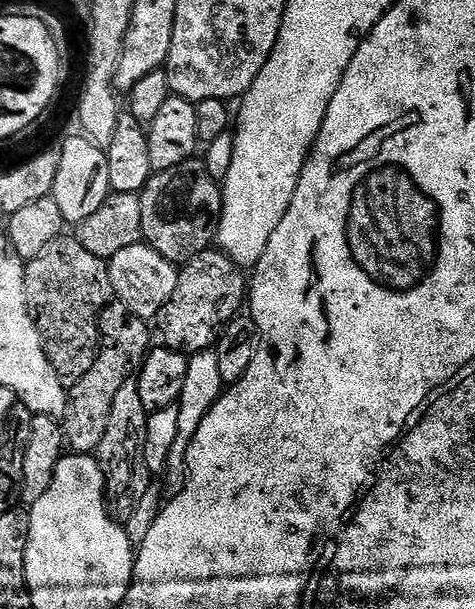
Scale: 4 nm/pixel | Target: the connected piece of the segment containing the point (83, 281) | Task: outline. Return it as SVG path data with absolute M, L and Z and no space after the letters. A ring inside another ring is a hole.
M61 236L46 244L38 256L27 259L24 268L24 291L28 301L28 309L32 311L36 319L36 327L40 333L40 339L44 342L44 351L54 368L54 372L62 379L65 387L72 387L90 368L94 368L96 353L100 350L100 314L104 307L113 301L114 295L110 276L108 275L108 263L103 258L94 256L74 236Z

